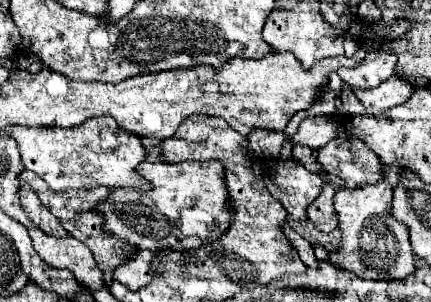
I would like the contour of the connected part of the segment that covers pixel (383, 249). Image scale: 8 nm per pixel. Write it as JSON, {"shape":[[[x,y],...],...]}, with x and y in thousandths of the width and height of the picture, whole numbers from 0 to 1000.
{"shape":[[[886,543],[886,589],[840,623],[798,623],[775,649],[780,709],[794,762],[794,834],[770,834],[770,861],[821,901],[831,921],[942,921],[961,894],[961,848],[947,795],[947,755],[910,722],[910,629],[923,616],[942,556],[928,543]]]}

